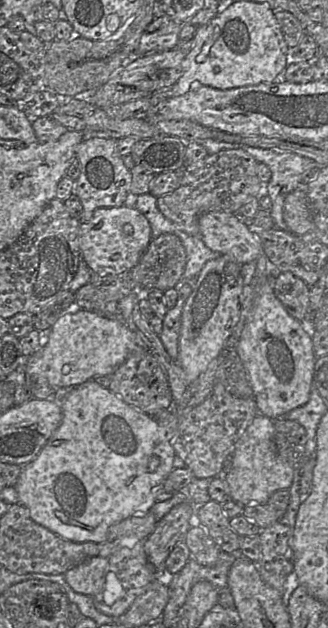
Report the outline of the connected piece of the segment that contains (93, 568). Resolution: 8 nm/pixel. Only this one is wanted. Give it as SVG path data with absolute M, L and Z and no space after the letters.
M87 558L67 570L64 578L75 592L93 597L100 590L100 581L107 566L107 558Z

